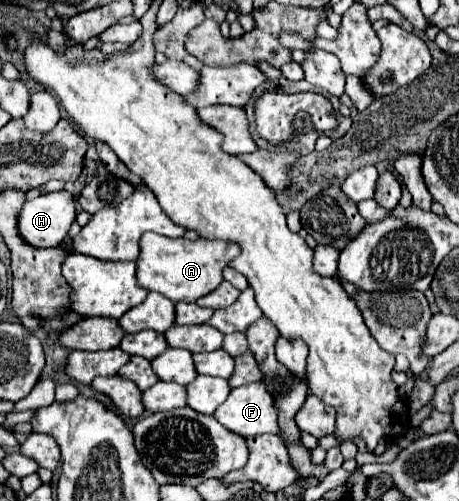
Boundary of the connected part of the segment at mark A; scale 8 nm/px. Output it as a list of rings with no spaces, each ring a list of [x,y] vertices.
[[[146,233],[140,237],[140,255],[136,259],[136,279],[146,291],[156,291],[174,303],[186,301],[192,303],[200,295],[206,295],[222,283],[222,267],[238,255],[238,245],[226,241],[188,241],[188,239],[170,239],[158,233]]]

